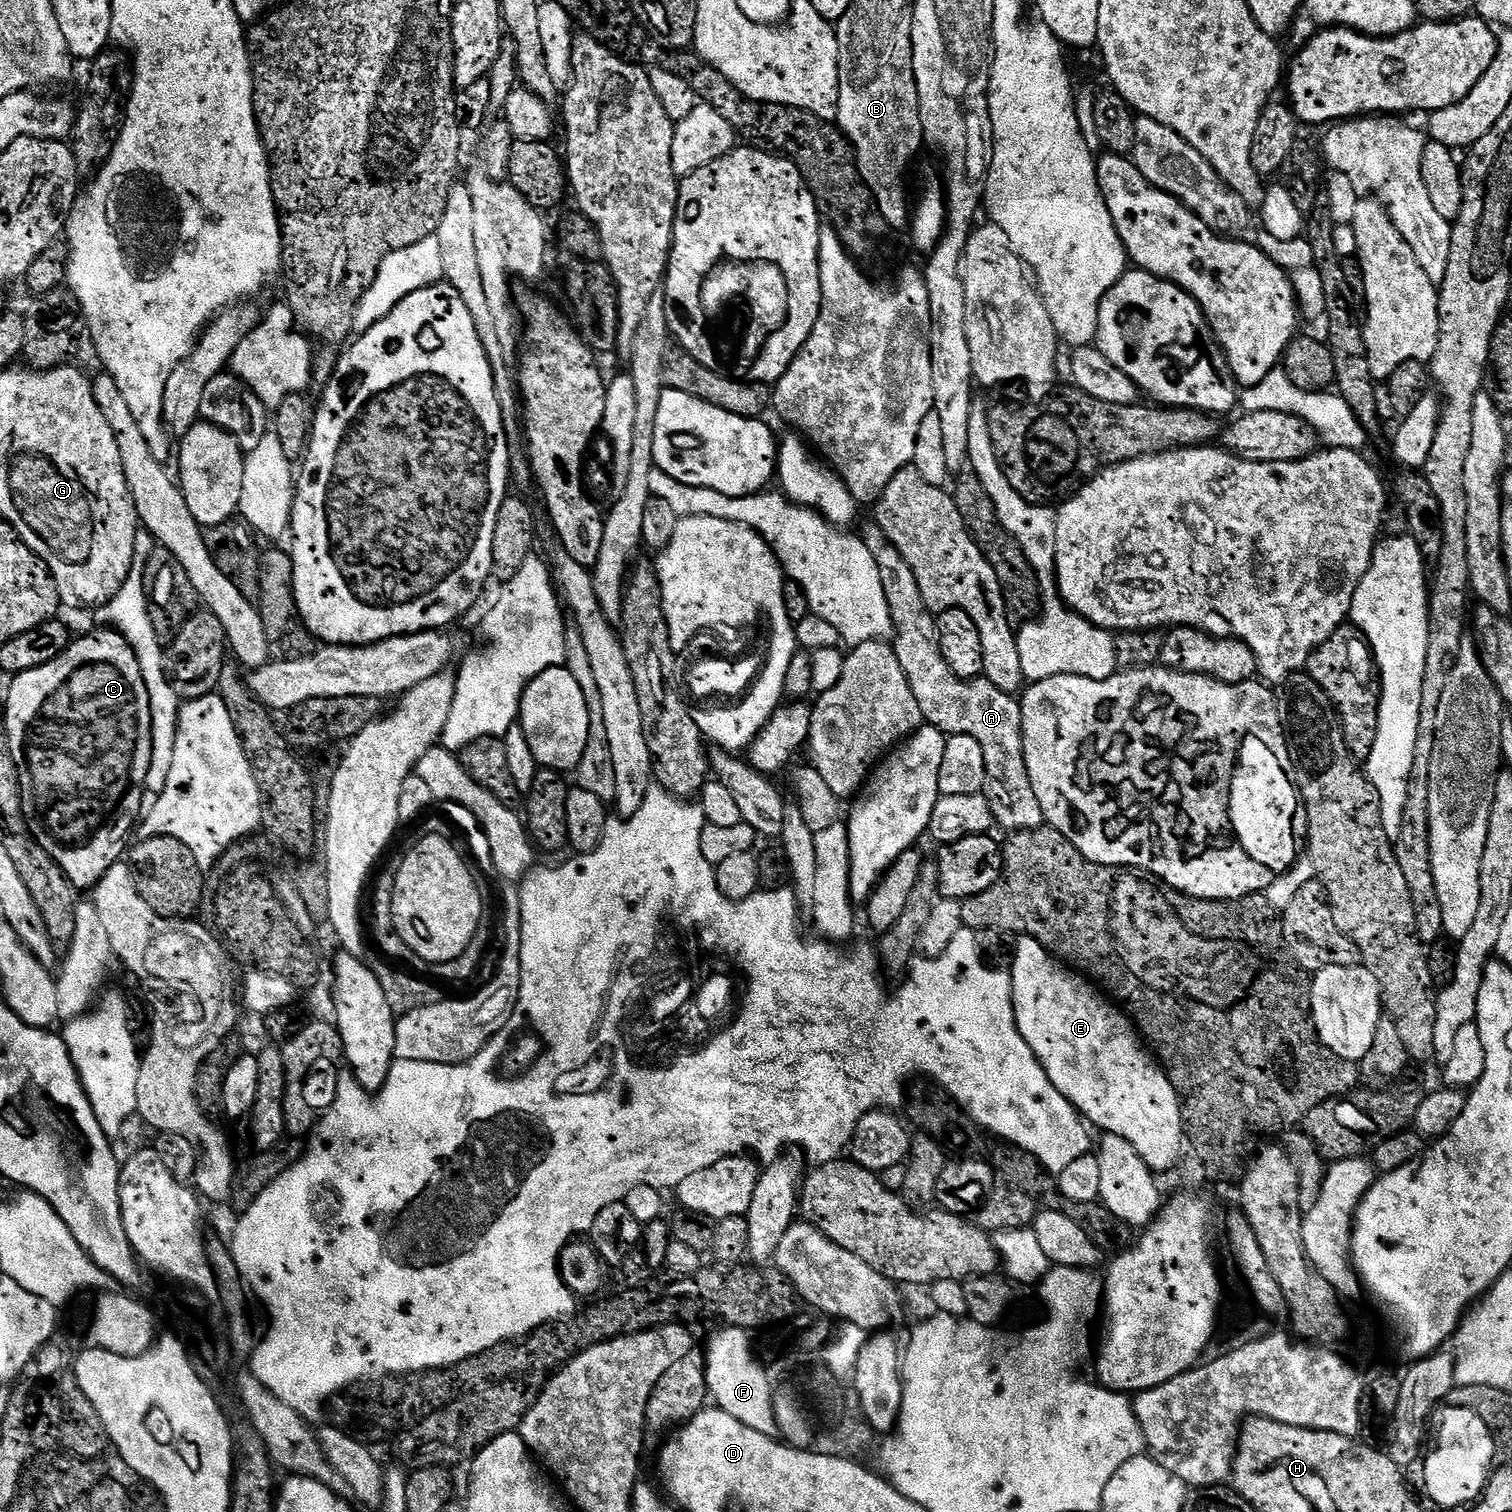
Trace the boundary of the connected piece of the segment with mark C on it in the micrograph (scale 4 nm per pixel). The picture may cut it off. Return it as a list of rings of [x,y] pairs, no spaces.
[[[96,630],[81,640],[73,639],[68,648],[58,658],[46,662],[46,666],[38,666],[34,670],[26,670],[15,677],[16,680],[8,688],[8,705],[4,708],[2,723],[6,726],[10,738],[10,754],[14,754],[14,762],[18,766],[18,774],[23,779],[26,789],[26,811],[28,826],[36,841],[68,875],[68,880],[77,890],[91,890],[104,877],[110,866],[121,863],[126,856],[128,835],[134,832],[140,817],[142,796],[146,789],[146,774],[150,770],[150,754],[152,753],[152,719],[150,718],[150,694],[146,690],[146,682],[142,682],[142,670],[138,670],[138,658],[126,642],[126,638],[115,630]]]

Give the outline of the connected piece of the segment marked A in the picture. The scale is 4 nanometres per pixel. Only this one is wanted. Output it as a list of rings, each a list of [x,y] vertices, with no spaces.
[[[868,522],[864,529],[858,532],[863,540],[866,550],[874,554],[874,563],[882,574],[882,591],[886,593],[886,606],[890,606],[892,631],[894,633],[894,647],[898,654],[898,662],[906,673],[906,682],[910,682],[910,690],[914,690],[914,698],[918,698],[918,710],[922,710],[924,724],[942,730],[944,735],[969,736],[982,746],[982,758],[986,758],[986,795],[989,800],[999,807],[995,809],[994,820],[1012,832],[1025,832],[1031,828],[1043,828],[1046,821],[1042,814],[1042,806],[1038,806],[1038,797],[1034,795],[1034,786],[1030,786],[1030,774],[1026,770],[1024,757],[1024,743],[1022,742],[1022,714],[1020,702],[1015,695],[998,690],[988,680],[977,678],[975,680],[960,680],[946,666],[946,658],[942,658],[940,649],[940,631],[936,628],[936,616],[928,609],[922,598],[922,590],[918,590],[918,578],[914,578],[914,570],[910,570],[906,558],[898,554],[898,546],[886,538],[882,526],[875,522]]]

